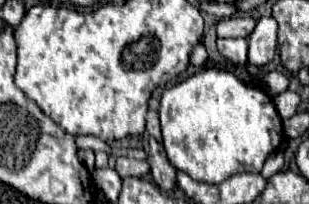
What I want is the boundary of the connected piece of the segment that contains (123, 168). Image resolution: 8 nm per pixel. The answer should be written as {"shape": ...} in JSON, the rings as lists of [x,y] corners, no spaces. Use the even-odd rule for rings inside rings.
{"shape":[[[120,156],[116,162],[116,170],[122,178],[126,176],[148,176],[150,166],[145,160],[134,160],[128,156]]]}

